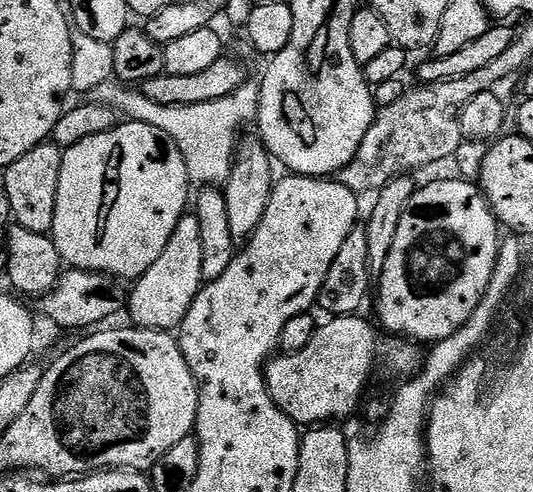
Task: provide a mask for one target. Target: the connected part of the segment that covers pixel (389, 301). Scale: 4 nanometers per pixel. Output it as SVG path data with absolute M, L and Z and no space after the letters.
M460 179L458 181L429 183L428 186L423 188L416 188L414 195L409 199L409 203L401 215L401 223L397 223L397 235L393 239L393 247L389 251L389 259L385 259L385 267L377 274L380 321L378 321L378 324L382 326L384 330L387 328L388 331L391 332L388 334L402 335L404 338L410 339L415 343L420 343L419 341L434 343L441 339L449 339L449 337L458 331L458 329L467 322L469 317L477 311L477 305L481 303L483 296L486 293L486 288L489 287L491 280L493 279L493 269L499 258L500 244L501 226L499 222L497 222L490 204L478 184L473 183L473 185L470 185L470 183L467 182L467 179Z

